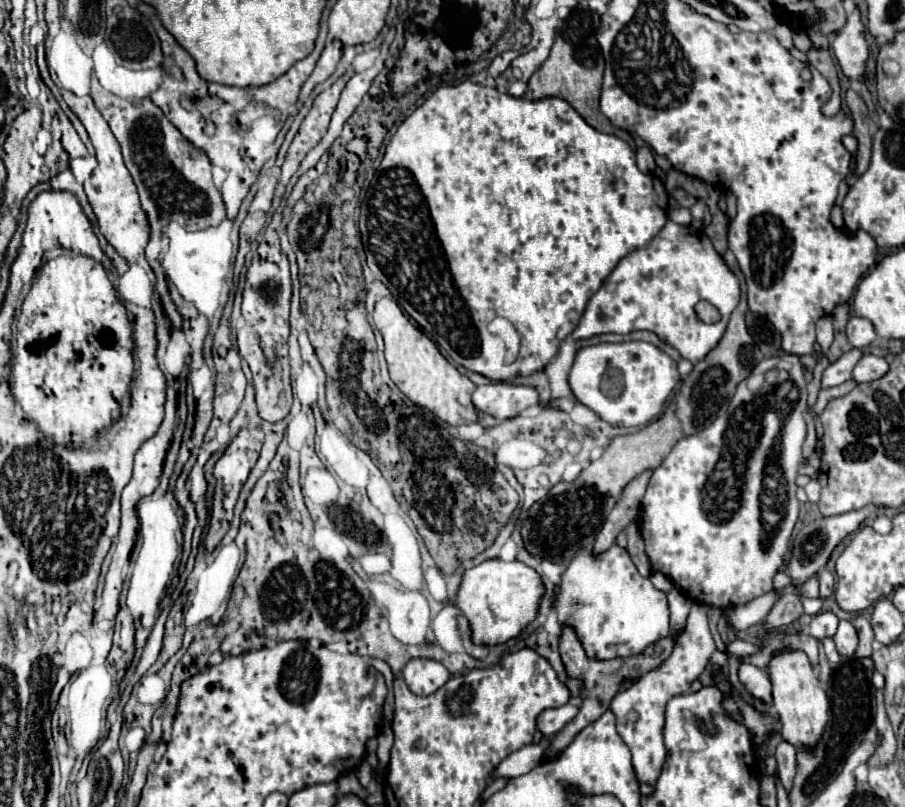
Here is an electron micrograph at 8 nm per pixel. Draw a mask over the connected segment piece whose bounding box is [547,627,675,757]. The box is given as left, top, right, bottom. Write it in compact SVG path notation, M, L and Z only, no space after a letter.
M565 627L563 635L561 635L561 641L559 641L559 651L561 651L561 659L567 667L567 673L569 677L577 677L583 681L583 705L575 717L575 721L571 721L563 731L559 731L553 741L551 741L551 747L549 747L549 757L555 757L559 755L573 739L575 735L585 729L589 723L593 723L595 719L599 719L611 705L611 699L617 695L623 679L639 679L641 675L645 675L647 671L651 671L653 667L659 667L673 651L673 643L675 639L671 637L665 637L665 639L659 639L657 643L651 643L641 655L635 655L635 657L629 657L629 659L611 659L611 661L593 661L593 659L587 659L575 631L571 627Z

